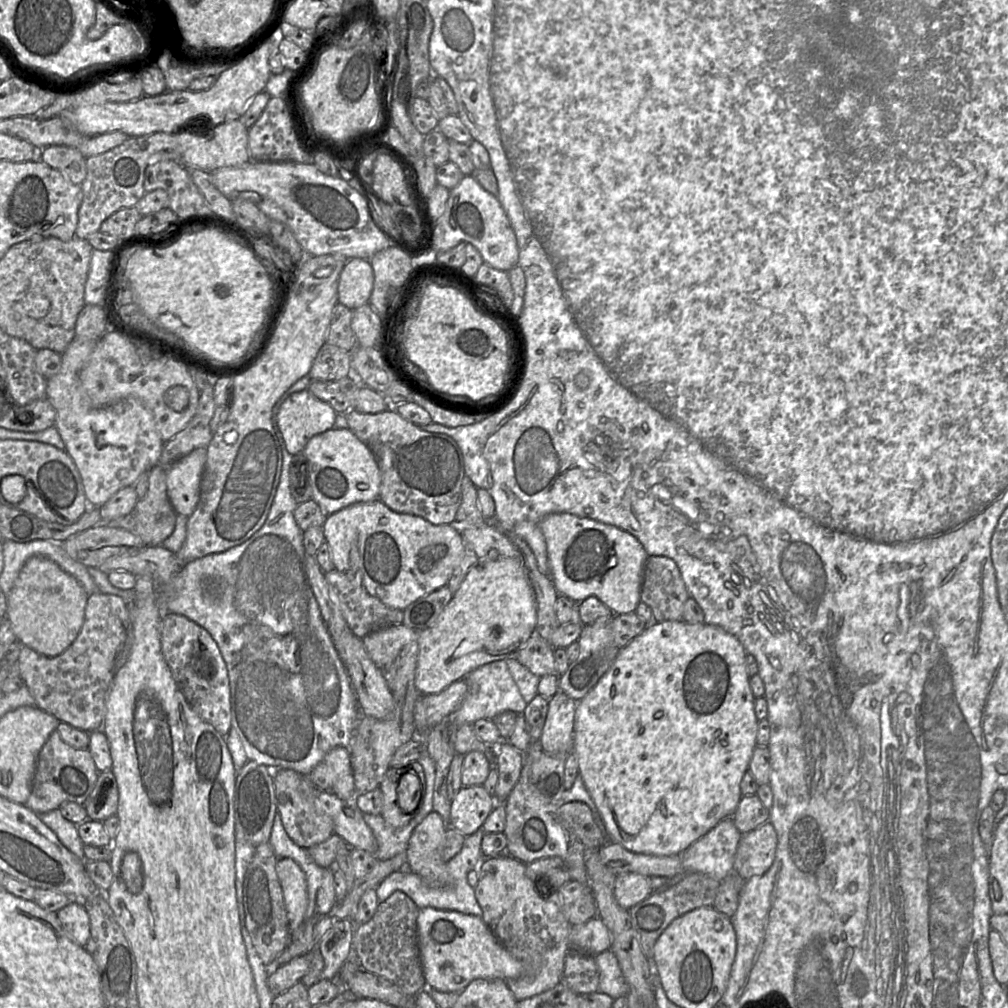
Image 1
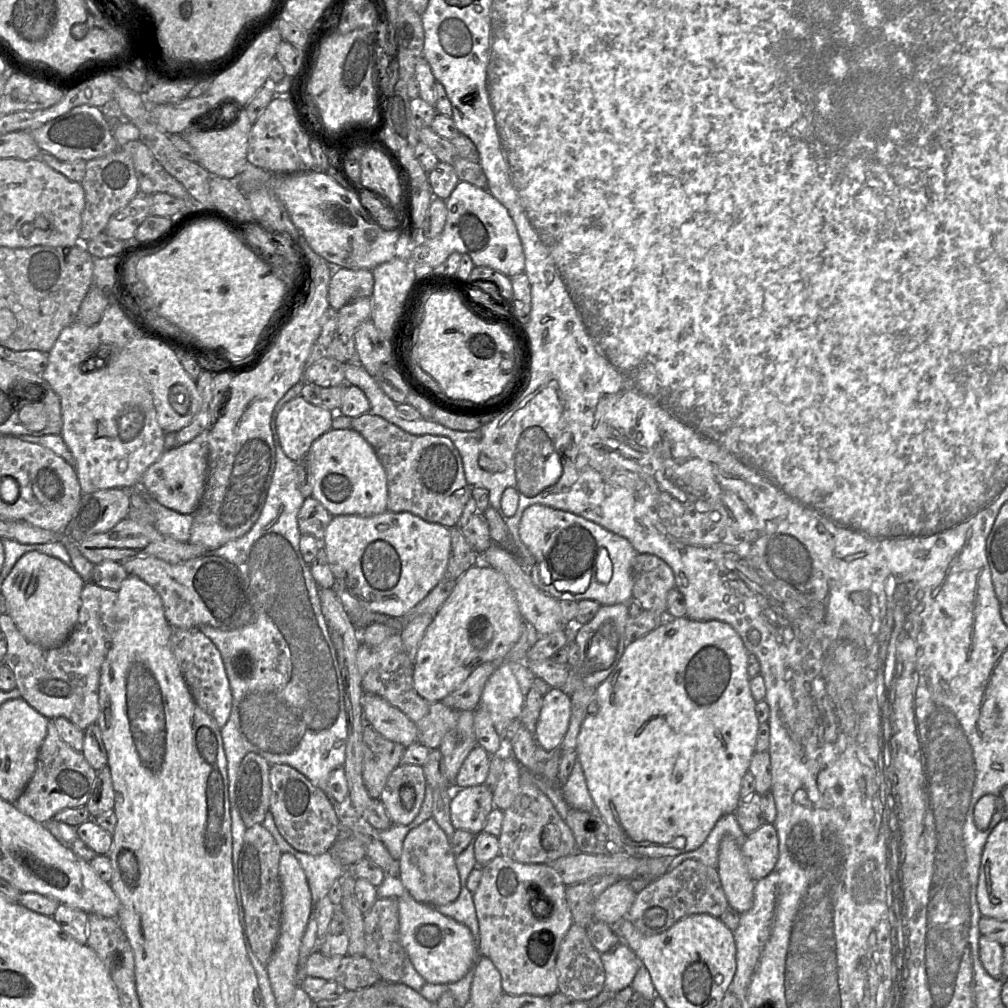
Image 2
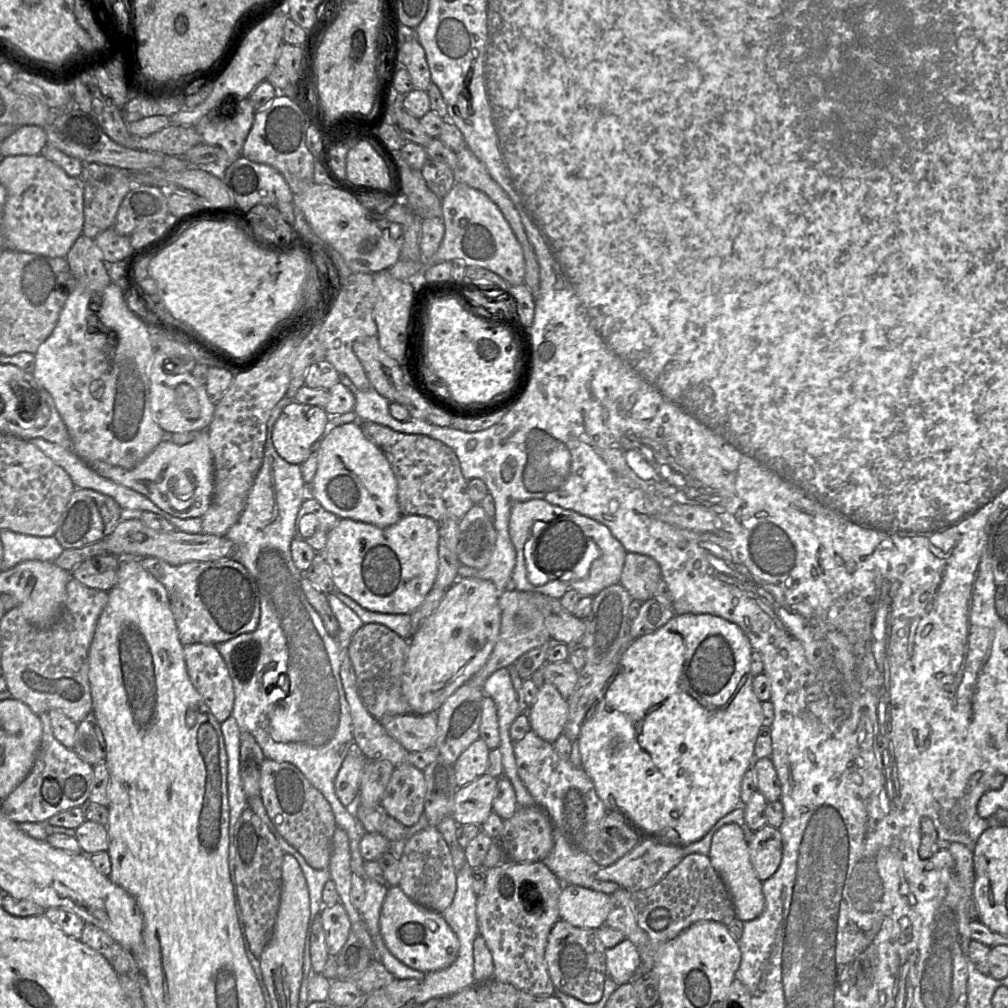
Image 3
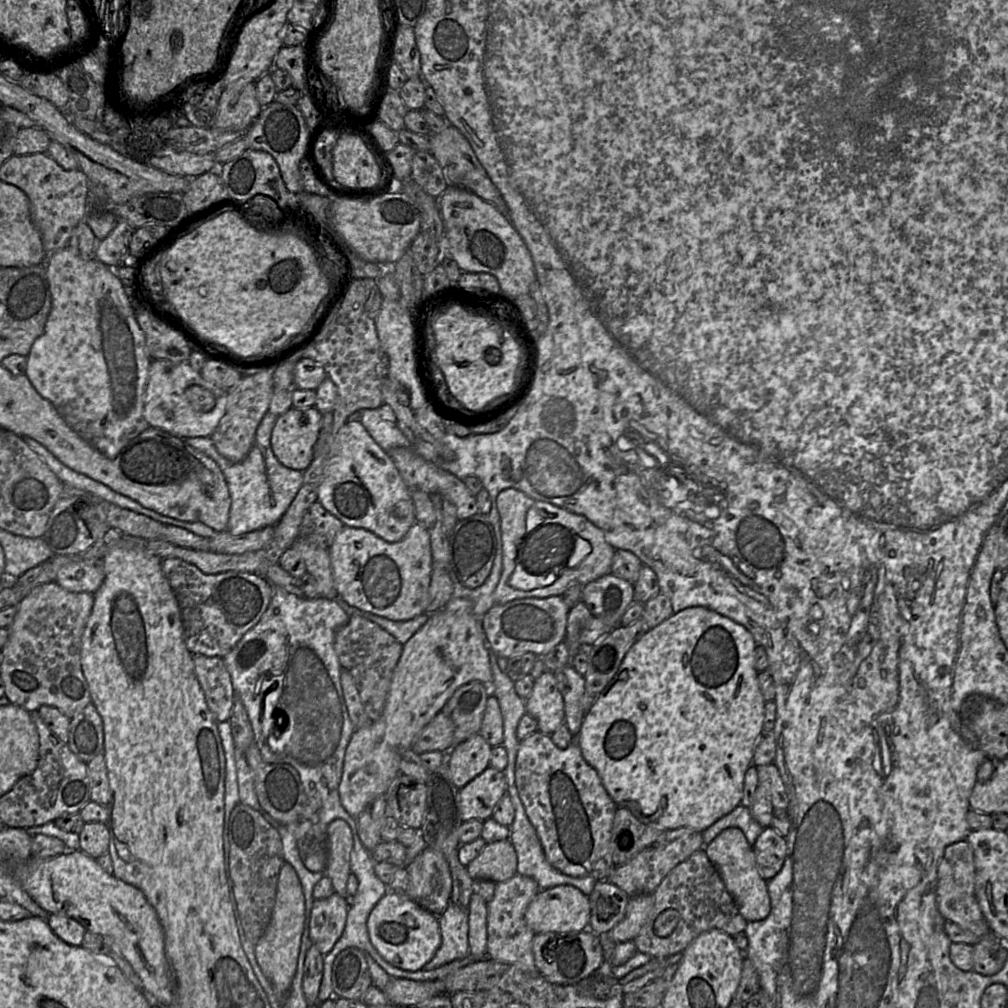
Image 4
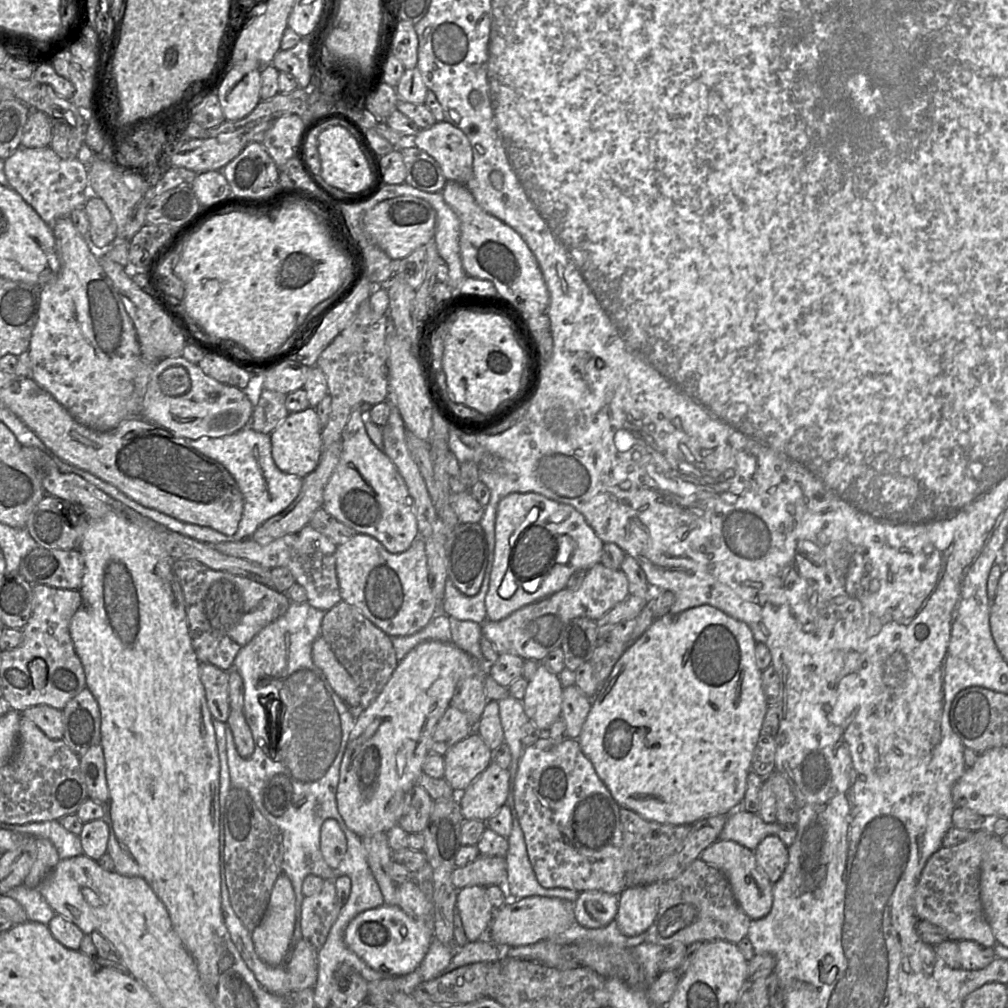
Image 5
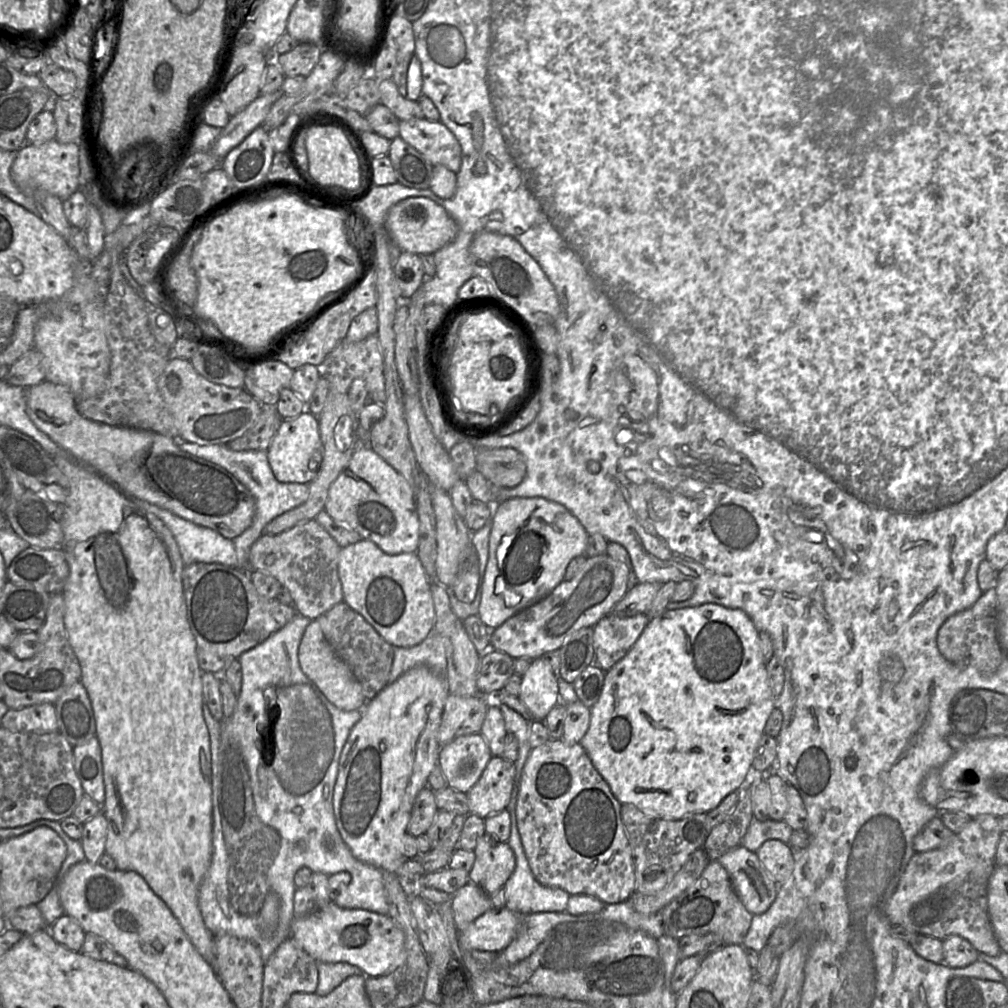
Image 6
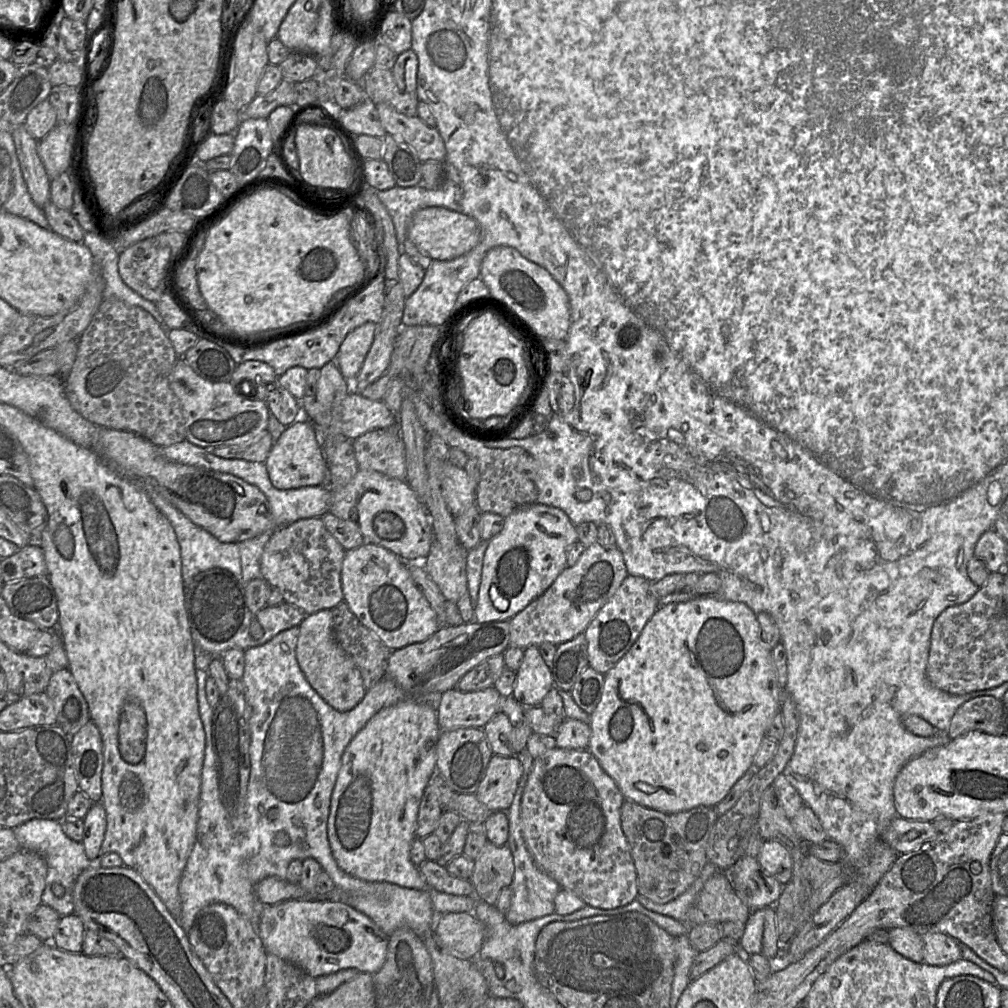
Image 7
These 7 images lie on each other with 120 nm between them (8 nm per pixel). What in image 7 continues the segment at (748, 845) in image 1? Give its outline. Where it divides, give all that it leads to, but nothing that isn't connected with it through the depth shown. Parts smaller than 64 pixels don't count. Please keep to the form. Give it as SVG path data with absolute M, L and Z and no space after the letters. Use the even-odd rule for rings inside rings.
M765 840L756 858L763 870L785 885L793 876L793 860L789 850L778 840Z

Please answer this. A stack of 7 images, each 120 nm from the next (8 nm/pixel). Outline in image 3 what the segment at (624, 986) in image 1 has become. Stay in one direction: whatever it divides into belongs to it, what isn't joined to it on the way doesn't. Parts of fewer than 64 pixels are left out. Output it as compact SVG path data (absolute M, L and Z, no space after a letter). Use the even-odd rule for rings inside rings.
M624 939L615 947L606 949L605 954L607 974L618 986L632 981L638 974L641 956L630 940Z

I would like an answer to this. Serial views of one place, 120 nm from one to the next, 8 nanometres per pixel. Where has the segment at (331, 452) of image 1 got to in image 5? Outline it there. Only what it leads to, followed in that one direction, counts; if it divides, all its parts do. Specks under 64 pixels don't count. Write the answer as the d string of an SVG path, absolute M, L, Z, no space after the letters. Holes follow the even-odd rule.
M355 409L342 433L342 452L323 493L327 513L355 533L378 540L390 553L406 551L419 537L412 499L404 479L390 458L369 438L361 409Z

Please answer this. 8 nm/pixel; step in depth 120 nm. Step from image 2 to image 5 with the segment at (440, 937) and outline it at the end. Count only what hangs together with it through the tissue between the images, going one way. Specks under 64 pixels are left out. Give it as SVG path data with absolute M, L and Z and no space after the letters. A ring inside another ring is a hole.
M382 905L357 915L347 926L346 945L372 969L390 976L404 976L416 971L434 939L433 928L418 923L399 906Z

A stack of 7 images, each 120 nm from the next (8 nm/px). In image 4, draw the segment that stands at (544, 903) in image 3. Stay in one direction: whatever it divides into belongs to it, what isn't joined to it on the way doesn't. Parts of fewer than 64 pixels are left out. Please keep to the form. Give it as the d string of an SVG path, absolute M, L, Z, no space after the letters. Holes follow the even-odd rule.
M518 873L507 881L496 883L494 897L487 903L487 955L490 959L513 964L530 972L539 972L533 955L536 934L527 925L525 913L540 890L533 878Z

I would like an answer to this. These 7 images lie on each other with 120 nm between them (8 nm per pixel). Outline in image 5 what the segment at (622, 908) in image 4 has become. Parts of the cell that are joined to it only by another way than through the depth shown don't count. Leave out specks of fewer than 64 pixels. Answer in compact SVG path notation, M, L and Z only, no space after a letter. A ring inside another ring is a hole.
M589 890L579 893L574 904L575 920L584 928L597 929L615 920L619 896L603 891Z

